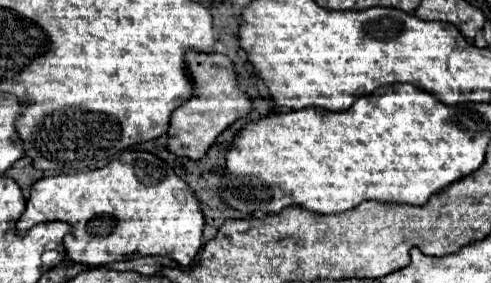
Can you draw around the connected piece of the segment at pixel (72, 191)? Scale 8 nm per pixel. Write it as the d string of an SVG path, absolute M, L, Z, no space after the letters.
M124 151L108 165L86 173L42 177L34 183L26 211L18 219L16 227L18 231L26 231L42 221L64 221L72 225L72 233L64 239L64 247L72 261L84 265L104 265L118 261L118 257L128 259L140 255L162 255L174 259L182 267L188 267L202 249L204 215L194 191L166 161L148 151Z

